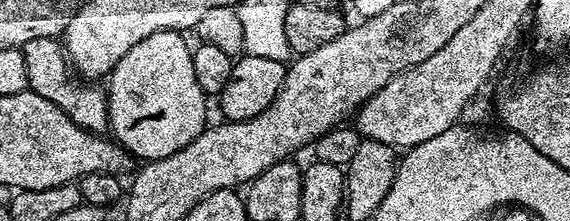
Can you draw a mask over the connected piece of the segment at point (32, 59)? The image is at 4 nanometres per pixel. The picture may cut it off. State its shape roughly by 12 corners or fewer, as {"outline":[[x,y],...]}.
{"outline":[[57,38],[22,48],[28,89],[83,129],[109,128],[107,92],[68,81]]}

